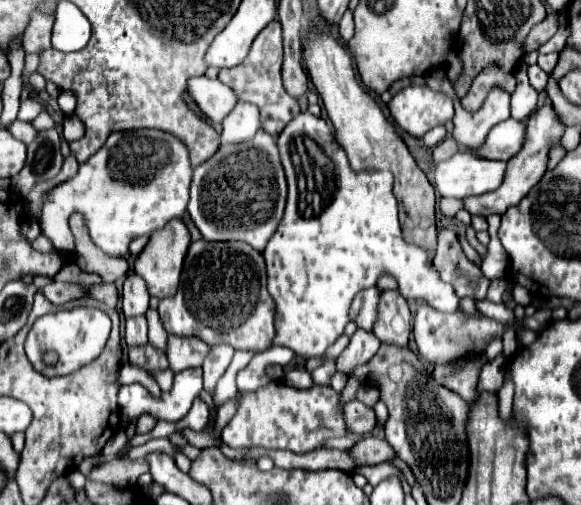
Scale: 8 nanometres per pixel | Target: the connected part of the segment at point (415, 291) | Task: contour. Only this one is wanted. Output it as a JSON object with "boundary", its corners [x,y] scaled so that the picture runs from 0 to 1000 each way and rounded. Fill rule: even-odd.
{"boundary":[[[520,220],[516,228],[509,228],[509,236],[503,236],[496,244],[496,251],[489,251],[489,259],[478,267],[478,295],[482,295],[482,315],[485,315],[485,331],[492,339],[492,354],[496,354],[496,402],[492,402],[492,418],[489,418],[489,430],[475,453],[475,461],[465,469],[458,493],[454,493],[454,513],[458,513],[458,533],[461,533],[461,576],[475,600],[475,667],[472,667],[472,683],[485,683],[485,687],[496,687],[503,691],[509,703],[516,703],[520,711],[554,711],[554,723],[547,731],[537,735],[537,750],[544,762],[565,762],[568,747],[575,743],[578,735],[578,711],[571,707],[561,707],[561,695],[568,683],[575,683],[575,675],[592,659],[596,644],[602,640],[602,604],[606,604],[606,592],[609,584],[616,584],[623,572],[633,572],[633,568],[644,568],[651,560],[651,552],[657,545],[675,545],[685,560],[688,560],[688,580],[706,596],[730,596],[737,600],[740,608],[754,612],[754,616],[785,616],[788,612],[788,600],[792,600],[792,588],[785,584],[781,568],[775,560],[764,560],[754,545],[754,537],[747,533],[744,525],[744,513],[737,505],[737,497],[730,497],[726,489],[716,489],[709,481],[702,481],[695,473],[695,461],[692,461],[692,450],[688,450],[688,438],[685,438],[685,398],[678,390],[678,378],[675,378],[675,366],[678,366],[678,354],[675,354],[675,343],[671,339],[654,339],[654,335],[627,335],[627,339],[609,339],[599,323],[599,311],[592,303],[589,291],[582,291],[582,279],[575,275],[571,267],[571,255],[565,251],[565,244],[551,232],[540,232],[537,224],[530,220]],[[523,271],[537,275],[551,295],[554,303],[561,307],[561,319],[530,319],[530,307],[516,303],[513,287],[523,283]]]}

